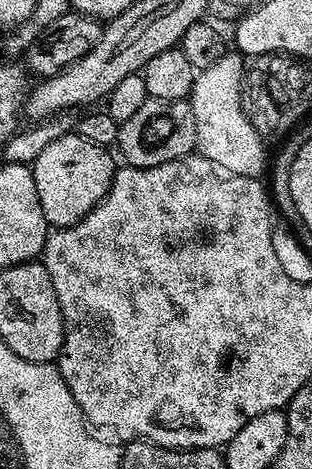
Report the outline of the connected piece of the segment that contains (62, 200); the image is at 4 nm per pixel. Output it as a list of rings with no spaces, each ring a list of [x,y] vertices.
[[[68,134],[49,142],[41,154],[37,154],[31,173],[37,186],[37,198],[52,229],[71,228],[89,210],[93,210],[105,198],[117,171],[117,160],[106,148],[89,142],[78,134]]]

